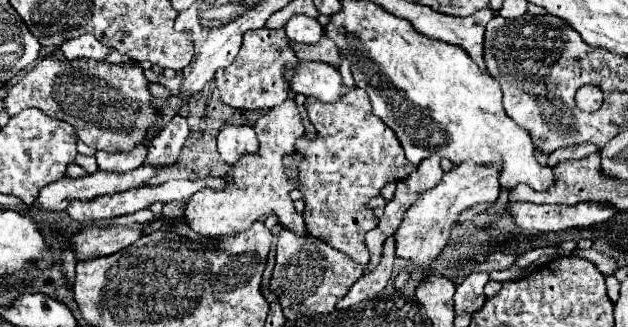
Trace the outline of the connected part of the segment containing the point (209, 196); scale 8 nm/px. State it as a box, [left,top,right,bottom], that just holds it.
[184,99,312,237]

